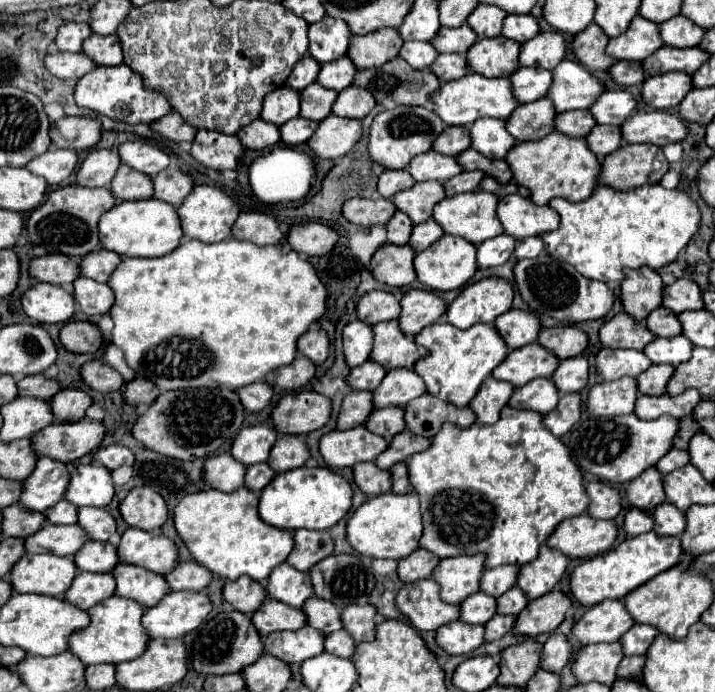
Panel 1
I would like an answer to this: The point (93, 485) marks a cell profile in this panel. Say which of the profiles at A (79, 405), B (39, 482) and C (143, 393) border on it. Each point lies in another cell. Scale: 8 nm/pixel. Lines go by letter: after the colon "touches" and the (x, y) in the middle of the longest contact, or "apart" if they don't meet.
A: apart
B: touches (68, 485)
C: apart

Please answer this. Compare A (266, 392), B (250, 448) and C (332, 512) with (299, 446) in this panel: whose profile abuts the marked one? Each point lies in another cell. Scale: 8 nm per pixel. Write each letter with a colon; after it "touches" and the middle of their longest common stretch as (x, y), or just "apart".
A: apart
B: touches (271, 448)
C: touches (290, 469)

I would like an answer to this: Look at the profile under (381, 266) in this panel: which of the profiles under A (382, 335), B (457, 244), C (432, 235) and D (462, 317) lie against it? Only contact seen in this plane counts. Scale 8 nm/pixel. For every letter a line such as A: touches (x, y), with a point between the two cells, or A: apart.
A: apart
B: touches (414, 266)
C: touches (412, 247)
D: apart

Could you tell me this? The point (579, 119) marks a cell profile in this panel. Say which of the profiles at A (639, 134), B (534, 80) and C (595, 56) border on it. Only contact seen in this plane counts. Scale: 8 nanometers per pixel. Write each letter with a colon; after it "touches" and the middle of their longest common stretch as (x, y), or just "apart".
A: apart
B: apart
C: apart

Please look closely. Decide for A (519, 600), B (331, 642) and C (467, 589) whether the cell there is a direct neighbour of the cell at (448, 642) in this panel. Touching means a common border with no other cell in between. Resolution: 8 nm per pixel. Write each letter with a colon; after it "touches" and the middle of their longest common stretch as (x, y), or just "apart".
A: apart
B: apart
C: apart

